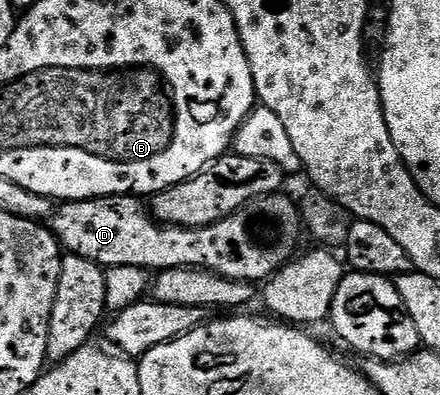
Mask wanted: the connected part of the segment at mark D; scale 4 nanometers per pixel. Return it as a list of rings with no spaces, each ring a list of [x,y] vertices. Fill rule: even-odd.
[[[284,195],[260,196],[218,223],[207,224],[205,228],[177,228],[159,223],[150,215],[145,201],[139,196],[99,196],[97,200],[61,203],[51,217],[50,231],[60,241],[60,247],[65,253],[86,258],[105,270],[134,266],[159,274],[171,268],[202,268],[217,272],[228,280],[267,282],[297,255],[300,232],[302,234],[300,205],[295,199],[291,200]]]

